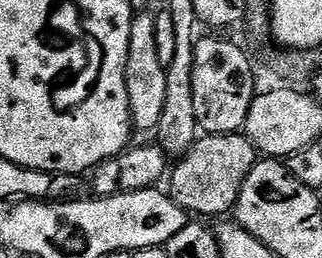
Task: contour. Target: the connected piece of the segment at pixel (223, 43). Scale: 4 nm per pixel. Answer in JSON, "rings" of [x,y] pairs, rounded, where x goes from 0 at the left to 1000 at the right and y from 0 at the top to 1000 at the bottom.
{"rings":[[[643,132],[634,147],[609,151],[606,205],[599,209],[599,442],[606,477],[646,527],[714,527],[739,516],[758,492],[764,450],[773,442],[776,403],[795,380],[789,349],[786,271],[780,267],[783,221],[764,217],[724,171],[711,147],[677,155],[677,136]]]}

